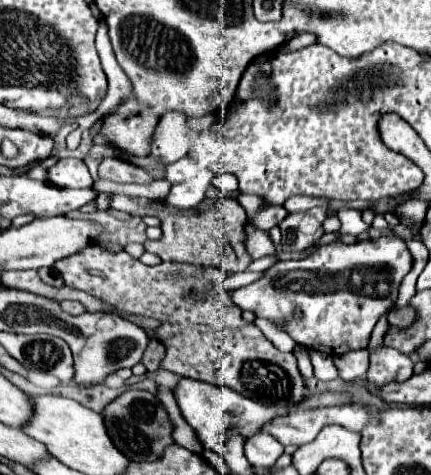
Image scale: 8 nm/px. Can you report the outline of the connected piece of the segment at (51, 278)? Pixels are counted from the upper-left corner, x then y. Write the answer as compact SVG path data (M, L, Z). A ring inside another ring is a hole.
M41 268L40 270L40 276L43 280L43 282L45 282L46 284L55 287L55 288L61 288L64 286L64 282L62 280L62 278L60 277L60 275L58 274L57 277L56 272L52 273L52 268Z

